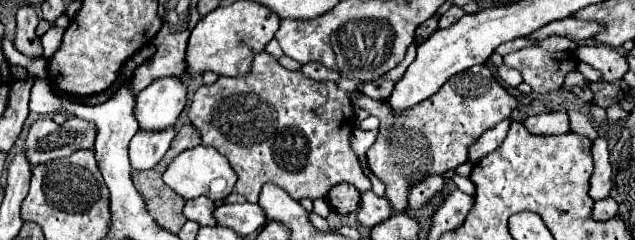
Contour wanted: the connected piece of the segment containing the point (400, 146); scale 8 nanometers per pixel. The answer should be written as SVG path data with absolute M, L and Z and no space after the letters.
M475 65L451 79L451 83L445 83L439 91L439 95L433 95L431 99L425 99L419 103L419 107L413 107L411 111L403 111L403 115L395 115L393 111L371 111L371 115L377 115L381 119L379 133L375 143L367 151L367 165L369 169L387 185L385 197L391 201L393 211L405 211L407 209L407 191L425 179L427 175L443 175L447 171L457 169L469 159L469 147L491 127L495 127L499 121L507 119L515 107L519 107L519 99L509 95L497 79L491 75L491 71L485 65Z

